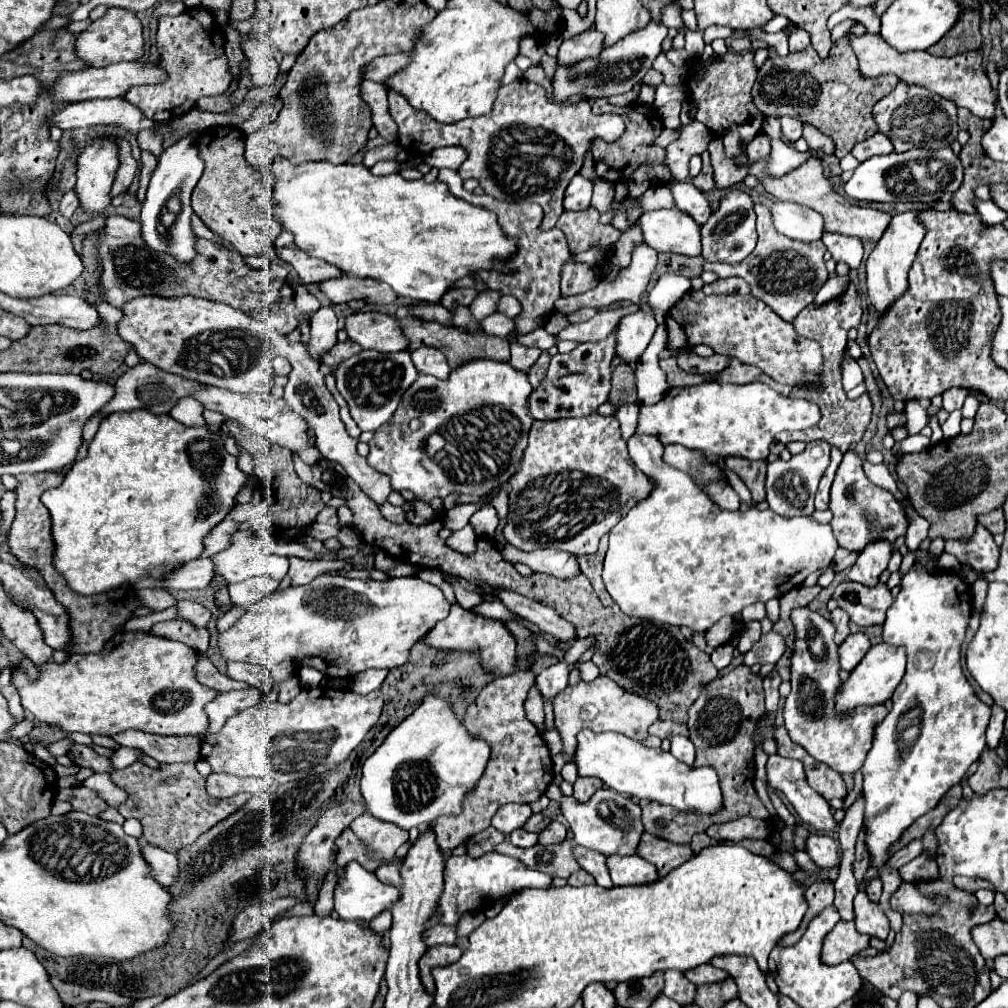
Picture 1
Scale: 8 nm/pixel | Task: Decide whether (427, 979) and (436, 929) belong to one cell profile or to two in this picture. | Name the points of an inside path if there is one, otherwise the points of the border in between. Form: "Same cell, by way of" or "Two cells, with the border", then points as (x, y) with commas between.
Two cells, with the border (428, 947), (440, 946), (443, 944), (458, 945), (460, 943)

